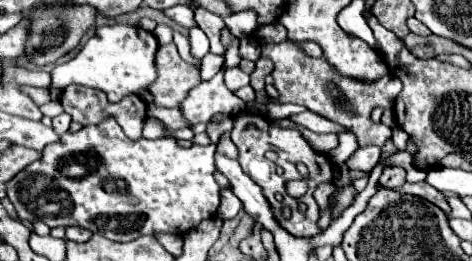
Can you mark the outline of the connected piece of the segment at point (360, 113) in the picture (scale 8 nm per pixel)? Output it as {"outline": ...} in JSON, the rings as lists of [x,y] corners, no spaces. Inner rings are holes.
{"outline":[[[291,42],[265,44],[265,46],[261,46],[261,54],[275,62],[275,70],[271,76],[275,78],[275,88],[279,90],[277,102],[301,104],[307,110],[317,112],[319,116],[339,122],[341,126],[345,126],[347,130],[351,130],[357,136],[359,146],[367,146],[367,144],[383,146],[391,138],[393,130],[389,126],[375,124],[371,120],[371,110],[375,106],[389,108],[395,102],[395,98],[403,86],[397,76],[385,74],[375,82],[363,82],[363,80],[355,80],[349,76],[341,76],[335,68],[331,68],[331,64],[327,62],[325,56],[311,58],[297,44],[291,44]],[[335,90],[337,90],[337,96],[333,96]]]}

